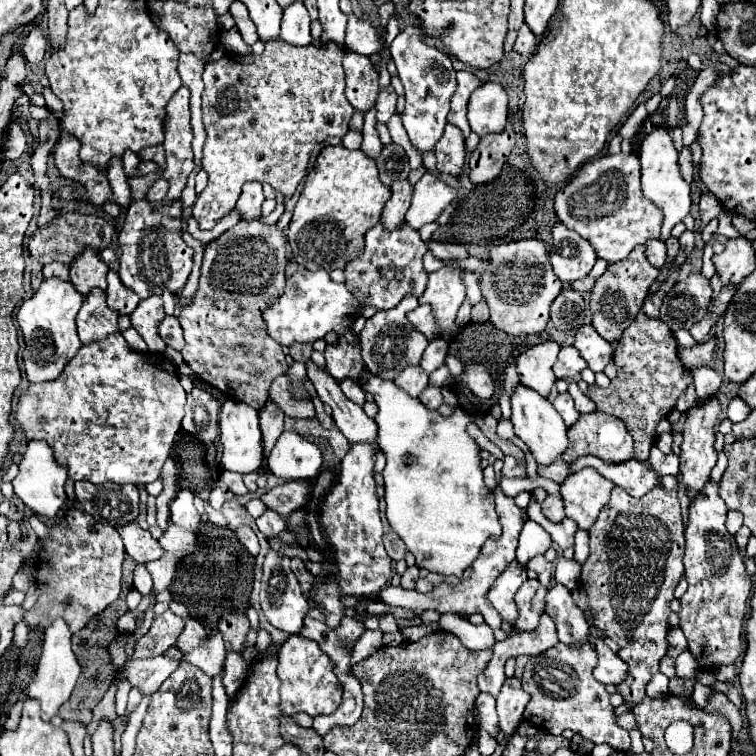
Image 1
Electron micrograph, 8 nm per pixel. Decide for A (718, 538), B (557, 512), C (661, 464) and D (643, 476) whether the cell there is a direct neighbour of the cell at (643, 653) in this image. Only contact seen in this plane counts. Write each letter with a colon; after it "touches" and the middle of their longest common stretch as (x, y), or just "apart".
A: touches (684, 551)
B: apart
C: touches (668, 474)
D: touches (634, 496)

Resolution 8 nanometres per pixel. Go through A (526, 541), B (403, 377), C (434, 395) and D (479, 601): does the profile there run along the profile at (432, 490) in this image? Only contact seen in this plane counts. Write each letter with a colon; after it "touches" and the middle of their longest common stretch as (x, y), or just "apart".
A: apart
B: touches (402, 390)
C: touches (425, 405)
D: touches (485, 541)

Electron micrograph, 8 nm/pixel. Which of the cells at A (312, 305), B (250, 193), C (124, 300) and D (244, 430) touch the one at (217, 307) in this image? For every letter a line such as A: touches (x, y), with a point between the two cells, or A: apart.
A: touches (265, 321)
B: touches (250, 218)
C: apart
D: touches (244, 402)

